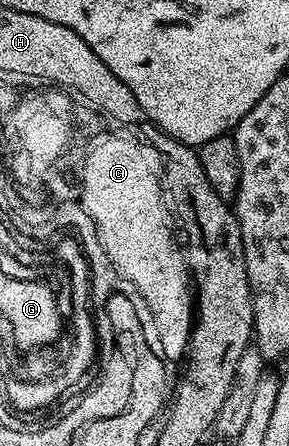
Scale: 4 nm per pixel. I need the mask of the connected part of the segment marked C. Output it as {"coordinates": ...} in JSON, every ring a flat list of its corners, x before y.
{"coordinates":[[96,140,95,146,91,147,93,157,88,157,87,161,87,187,85,189,85,199,88,208,91,209,92,215,96,216,97,223,100,225,100,240,104,240,104,248,108,248,108,252,112,252,112,260,116,260,116,264,120,264,120,268,124,268,124,272,128,272,128,276,132,276,132,280,136,280,136,285,140,287,140,292,144,292,144,296,148,296,148,307,154,314,154,322,157,323,157,338,159,340,158,348,162,353,165,361,185,359,188,351,188,342,192,338,192,326,194,323,194,292,190,287,190,273,185,257,176,249,176,240,172,237,173,221,170,219,169,213,166,211,166,197,162,191,162,165,160,163,160,155,158,150,154,150,151,144,149,148,141,148,137,144,130,144,126,140]]}

